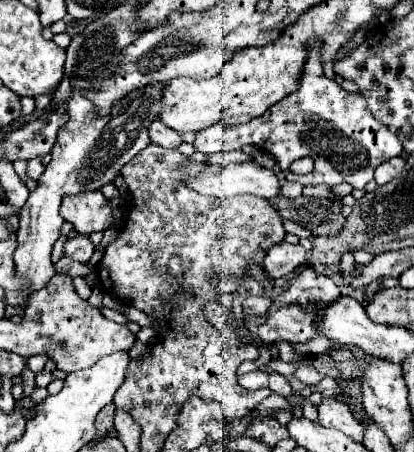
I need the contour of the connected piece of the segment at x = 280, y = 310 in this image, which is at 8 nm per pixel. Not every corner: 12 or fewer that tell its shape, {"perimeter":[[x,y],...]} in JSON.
{"perimeter":[[305,268],[273,300],[255,332],[263,342],[307,342],[317,310],[341,294]]}

